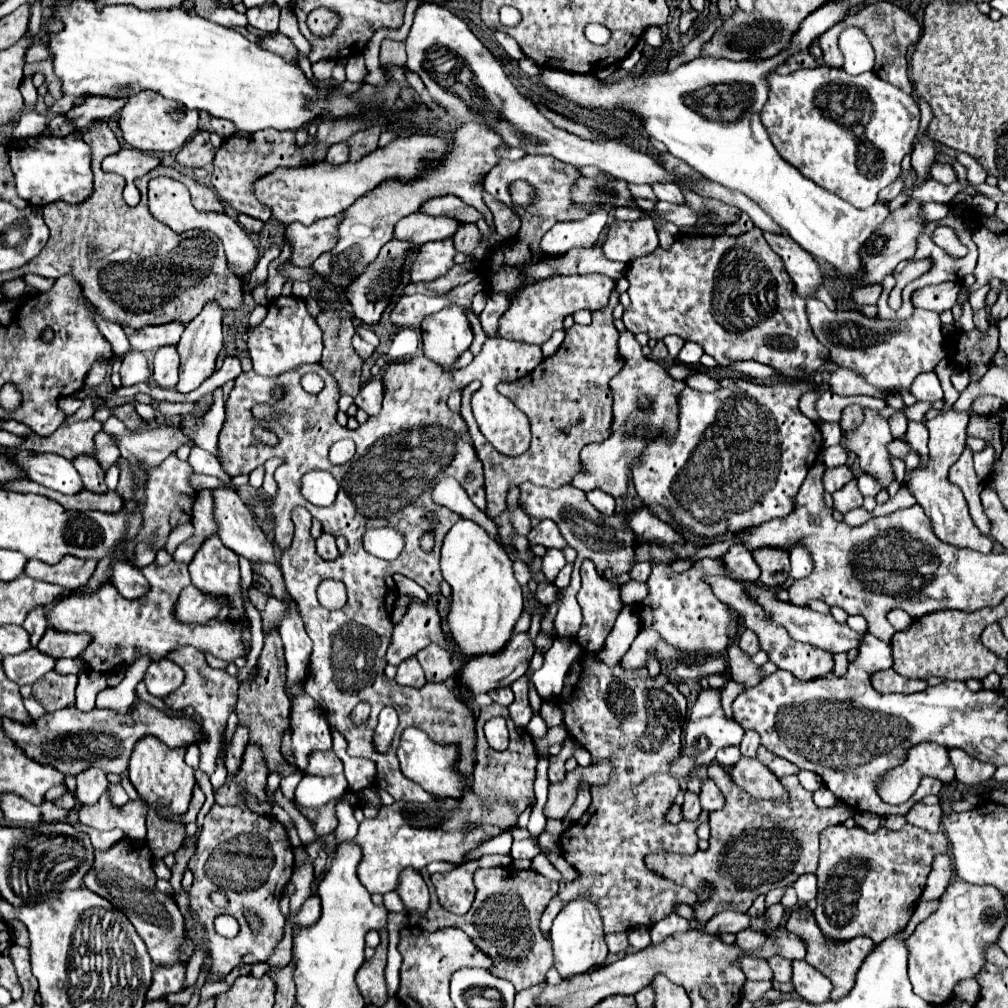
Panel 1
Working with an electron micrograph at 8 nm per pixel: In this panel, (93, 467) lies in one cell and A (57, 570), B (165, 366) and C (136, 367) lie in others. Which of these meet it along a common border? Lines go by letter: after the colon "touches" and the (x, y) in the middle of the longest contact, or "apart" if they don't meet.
A: apart
B: apart
C: apart

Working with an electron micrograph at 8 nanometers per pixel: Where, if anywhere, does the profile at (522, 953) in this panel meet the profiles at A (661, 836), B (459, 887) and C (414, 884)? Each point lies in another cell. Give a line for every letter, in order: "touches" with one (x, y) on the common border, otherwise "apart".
A: touches (543, 912)
B: touches (475, 892)
C: touches (428, 899)

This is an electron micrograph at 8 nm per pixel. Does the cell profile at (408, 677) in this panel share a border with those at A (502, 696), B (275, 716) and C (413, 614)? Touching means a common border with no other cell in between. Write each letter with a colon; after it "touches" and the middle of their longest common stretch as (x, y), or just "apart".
A: apart
B: apart
C: touches (406, 659)

